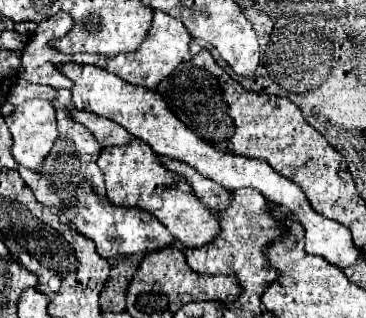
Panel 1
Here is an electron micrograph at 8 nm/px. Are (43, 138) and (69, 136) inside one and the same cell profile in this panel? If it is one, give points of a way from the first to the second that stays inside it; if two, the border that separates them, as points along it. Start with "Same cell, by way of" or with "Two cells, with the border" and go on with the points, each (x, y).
Two cells, with the border (19, 165), (25, 166), (30, 170), (41, 169), (41, 163), (50, 153), (57, 137), (60, 136), (56, 109)

